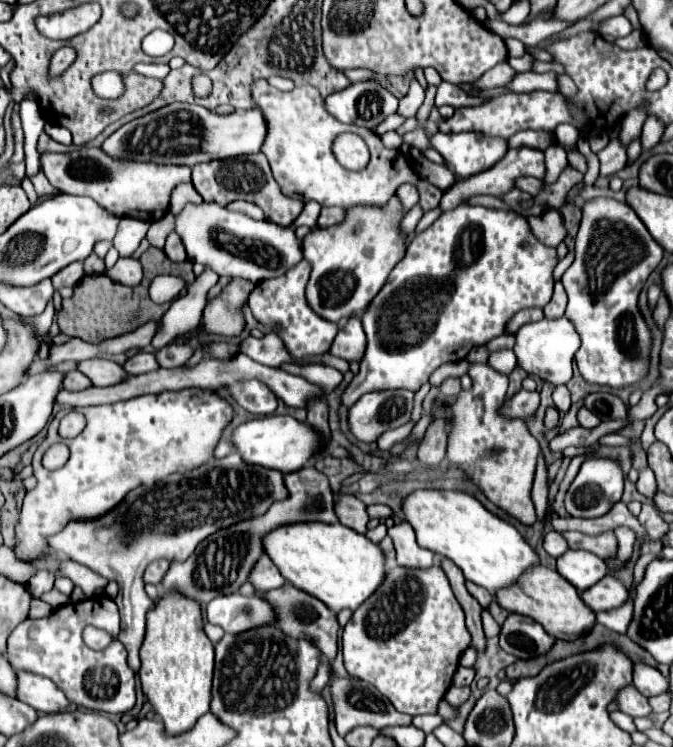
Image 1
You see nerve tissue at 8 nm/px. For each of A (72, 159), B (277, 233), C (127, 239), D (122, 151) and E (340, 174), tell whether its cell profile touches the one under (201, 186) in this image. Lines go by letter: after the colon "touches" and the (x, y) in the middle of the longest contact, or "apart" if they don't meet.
A: touches (191, 174)
B: touches (276, 223)
C: apart
D: touches (226, 158)
E: touches (276, 180)

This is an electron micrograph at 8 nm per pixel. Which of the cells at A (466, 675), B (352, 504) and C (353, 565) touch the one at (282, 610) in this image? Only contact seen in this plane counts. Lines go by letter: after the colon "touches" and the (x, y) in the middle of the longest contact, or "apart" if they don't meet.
A: apart
B: apart
C: touches (313, 596)

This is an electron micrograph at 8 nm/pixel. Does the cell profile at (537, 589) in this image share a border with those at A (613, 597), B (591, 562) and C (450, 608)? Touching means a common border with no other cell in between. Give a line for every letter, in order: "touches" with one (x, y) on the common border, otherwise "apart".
A: touches (586, 604)
B: touches (568, 581)
C: apart

